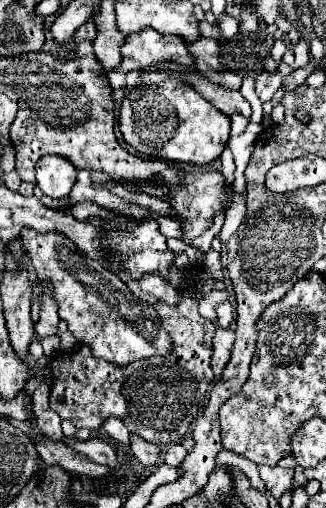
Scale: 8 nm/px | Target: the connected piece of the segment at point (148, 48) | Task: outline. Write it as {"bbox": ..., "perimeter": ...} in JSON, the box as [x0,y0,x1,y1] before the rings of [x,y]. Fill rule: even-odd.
{"bbox":[108,28,193,88],"perimeter":[[[143,28],[137,34],[129,34],[121,44],[123,62],[108,73],[111,88],[125,87],[125,72],[147,64],[157,64],[163,60],[177,60],[181,64],[193,64],[183,40],[179,36],[159,34],[153,28]]]}

